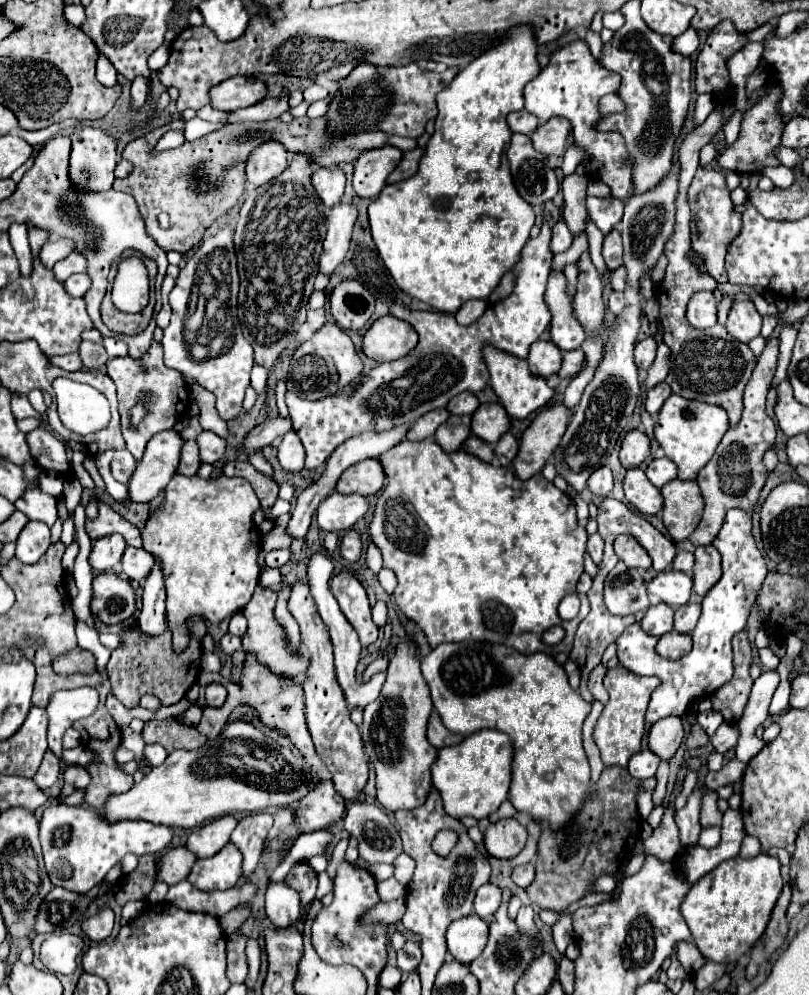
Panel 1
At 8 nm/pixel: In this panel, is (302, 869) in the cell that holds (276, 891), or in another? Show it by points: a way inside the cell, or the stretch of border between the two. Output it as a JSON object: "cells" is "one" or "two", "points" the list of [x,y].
{"cells":"two","points":[[285,881],[286,883],[289,883],[289,886],[292,886],[300,894],[301,906],[304,911]]}

